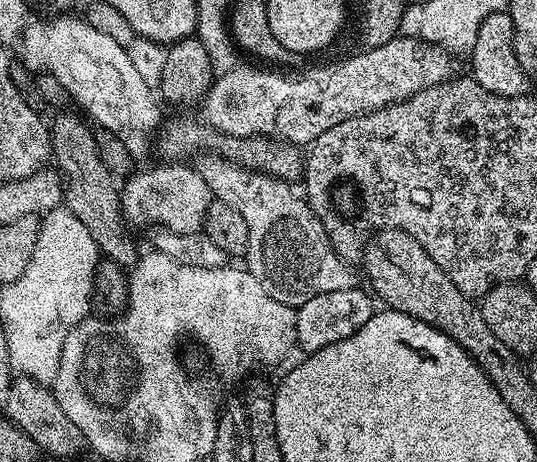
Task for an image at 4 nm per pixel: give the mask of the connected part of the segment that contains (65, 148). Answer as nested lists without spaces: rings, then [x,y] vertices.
[[[71,110],[60,111],[56,116],[59,117],[49,124],[51,156],[54,167],[63,178],[65,206],[84,224],[85,230],[89,230],[93,242],[97,242],[100,253],[106,259],[124,270],[130,270],[138,262],[141,248],[135,245],[133,237],[127,236],[129,228],[123,219],[123,207],[119,205],[121,188],[116,177],[105,170],[101,154],[97,154],[92,125],[82,115],[74,116]]]

